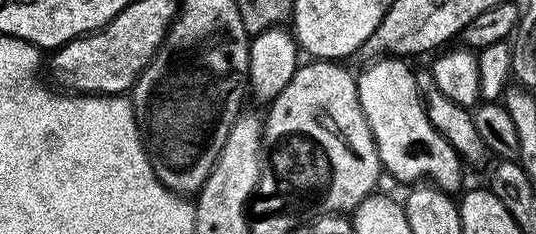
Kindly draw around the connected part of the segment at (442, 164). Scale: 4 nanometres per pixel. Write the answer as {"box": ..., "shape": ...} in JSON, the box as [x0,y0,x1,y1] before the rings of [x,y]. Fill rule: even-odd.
{"box":[356,55,463,195],"shape":[[[382,55],[368,64],[362,73],[356,74],[357,90],[363,115],[367,115],[367,123],[379,151],[382,170],[397,181],[428,183],[450,195],[456,194],[456,189],[461,185],[463,162],[451,143],[447,143],[447,139],[431,127],[431,119],[427,119],[427,111],[421,104],[414,70],[409,70],[410,62],[400,57]]]}

